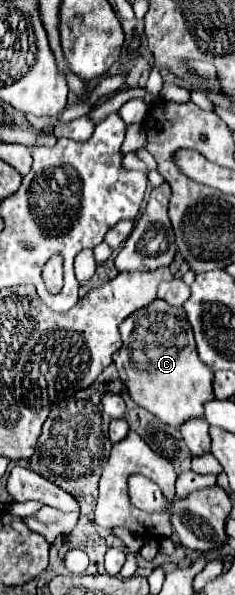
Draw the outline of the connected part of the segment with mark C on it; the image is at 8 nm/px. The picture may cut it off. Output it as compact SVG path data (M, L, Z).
M156 299L148 307L132 313L120 325L122 347L112 355L118 375L130 397L172 427L202 417L204 405L214 399L212 371L198 359L192 327L182 307L172 307Z

